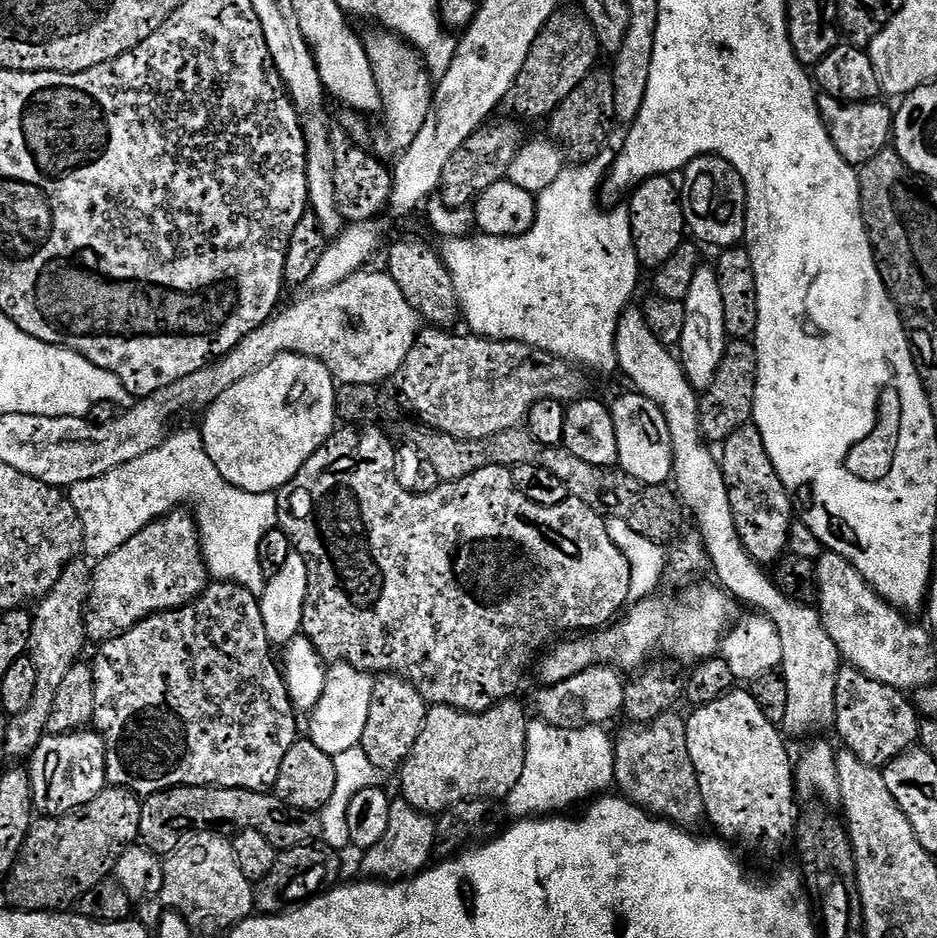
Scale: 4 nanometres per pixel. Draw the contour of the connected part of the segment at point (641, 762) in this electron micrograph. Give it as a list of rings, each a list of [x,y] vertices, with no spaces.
[[[668,712],[649,724],[632,724],[620,737],[615,737],[614,743],[614,784],[627,799],[643,802],[653,813],[680,826],[692,826],[688,824],[705,815],[698,774],[688,749],[688,721],[683,715]]]

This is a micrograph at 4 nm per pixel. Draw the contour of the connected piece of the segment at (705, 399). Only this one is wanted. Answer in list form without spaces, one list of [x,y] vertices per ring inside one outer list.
[[[732,340],[714,374],[714,382],[703,389],[700,401],[700,431],[703,439],[723,442],[744,424],[749,423],[756,393],[756,346],[748,340]]]

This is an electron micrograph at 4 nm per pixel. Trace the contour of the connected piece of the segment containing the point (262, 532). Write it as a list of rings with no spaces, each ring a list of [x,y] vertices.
[[[173,431],[164,443],[142,454],[142,458],[134,458],[134,462],[126,462],[98,478],[73,484],[70,499],[84,527],[83,551],[89,552],[89,557],[103,558],[114,554],[146,525],[169,512],[177,511],[181,506],[187,506],[196,521],[196,527],[200,529],[200,549],[204,552],[204,563],[208,566],[209,577],[220,582],[243,584],[257,594],[264,591],[266,571],[264,572],[264,564],[260,561],[260,547],[263,546],[268,531],[272,527],[275,529],[278,524],[280,502],[277,493],[250,494],[226,482],[226,478],[218,474],[218,466],[214,466],[210,454],[204,448],[204,438],[199,431]]]

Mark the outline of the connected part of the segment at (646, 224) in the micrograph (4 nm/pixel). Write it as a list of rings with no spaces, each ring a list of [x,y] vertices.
[[[668,174],[651,176],[631,193],[632,237],[636,243],[636,253],[645,265],[663,264],[686,243],[686,204],[682,199],[681,185],[676,185],[672,180],[675,179]]]

